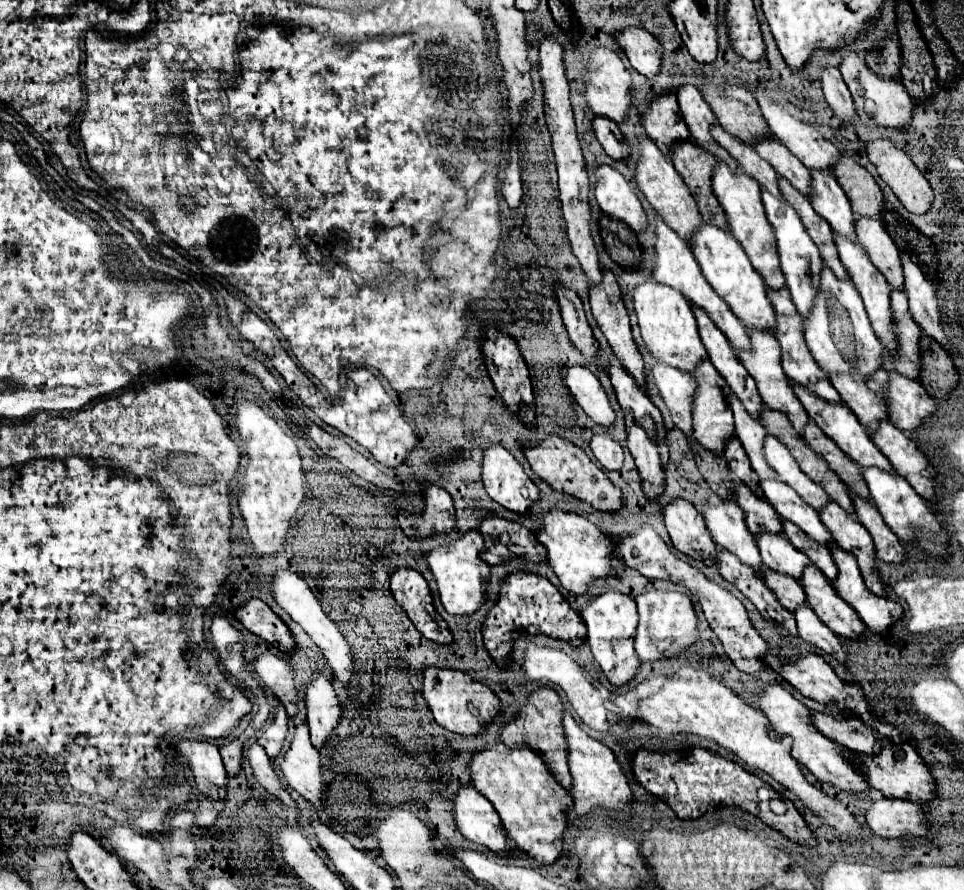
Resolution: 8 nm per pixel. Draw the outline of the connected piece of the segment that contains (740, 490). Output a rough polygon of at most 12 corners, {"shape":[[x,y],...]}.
{"shape":[[743,484],[735,502],[745,512],[747,528],[757,532],[781,532],[781,516]]}

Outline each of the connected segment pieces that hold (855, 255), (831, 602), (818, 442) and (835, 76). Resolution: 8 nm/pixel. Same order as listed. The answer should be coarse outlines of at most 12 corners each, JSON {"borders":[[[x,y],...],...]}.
{"borders":[[[835,236],[839,256],[859,290],[885,348],[893,340],[891,286],[861,244]],[[807,566],[807,604],[837,636],[859,640],[865,622],[821,570]],[[817,424],[803,438],[849,486],[869,500],[861,466],[855,464]],[[827,68],[821,84],[835,116],[855,118],[853,98],[839,70]]]}

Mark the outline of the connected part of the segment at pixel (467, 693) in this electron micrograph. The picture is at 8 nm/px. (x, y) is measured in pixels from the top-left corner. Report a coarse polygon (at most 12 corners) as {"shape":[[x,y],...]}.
{"shape":[[427,668],[423,696],[435,722],[477,736],[501,714],[489,686]]}

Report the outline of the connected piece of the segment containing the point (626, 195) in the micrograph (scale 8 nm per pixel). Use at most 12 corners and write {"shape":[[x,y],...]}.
{"shape":[[611,166],[595,174],[595,198],[633,232],[647,230],[645,210]]}

